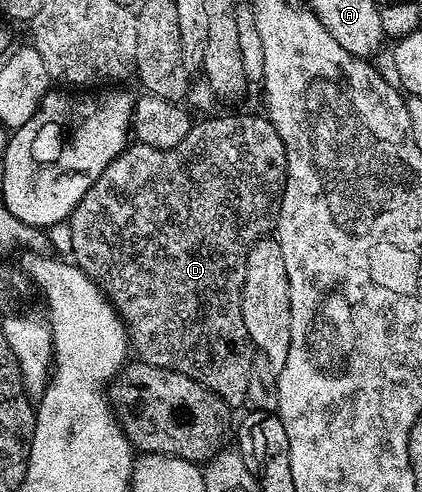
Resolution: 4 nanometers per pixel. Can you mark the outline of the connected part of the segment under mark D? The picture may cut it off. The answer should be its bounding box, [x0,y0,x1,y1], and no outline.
[68,114,286,408]

